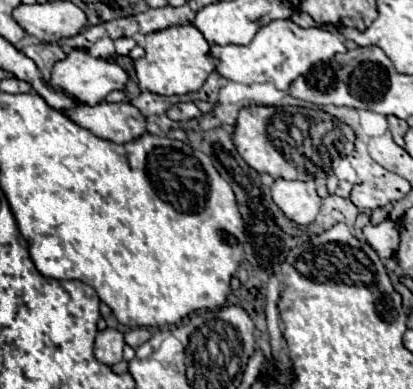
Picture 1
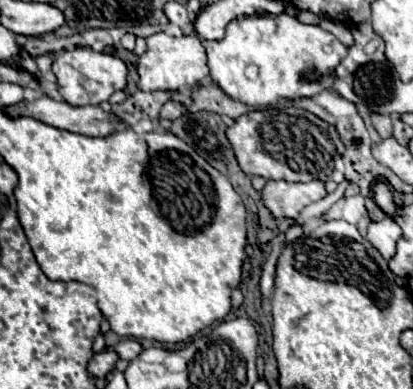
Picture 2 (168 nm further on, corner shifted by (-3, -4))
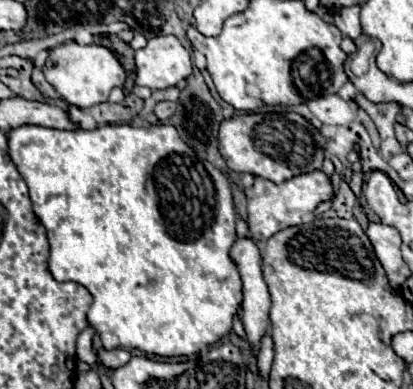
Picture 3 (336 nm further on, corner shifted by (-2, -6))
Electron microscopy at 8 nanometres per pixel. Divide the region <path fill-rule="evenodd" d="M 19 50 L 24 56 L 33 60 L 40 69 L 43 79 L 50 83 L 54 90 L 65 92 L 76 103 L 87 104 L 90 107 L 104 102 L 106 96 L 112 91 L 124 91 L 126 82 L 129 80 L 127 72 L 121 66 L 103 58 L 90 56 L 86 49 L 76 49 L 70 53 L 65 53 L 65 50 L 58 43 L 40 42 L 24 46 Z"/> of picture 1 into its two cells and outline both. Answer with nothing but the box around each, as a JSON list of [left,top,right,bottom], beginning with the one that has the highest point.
[[19,42,67,83],[49,49,128,107]]

